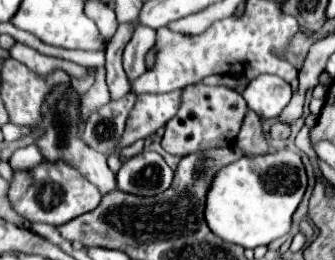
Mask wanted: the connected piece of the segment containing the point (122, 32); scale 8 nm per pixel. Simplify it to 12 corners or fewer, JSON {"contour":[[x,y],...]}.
{"contour":[[118,26],[106,48],[106,82],[112,98],[130,92],[122,48],[130,28]]}

